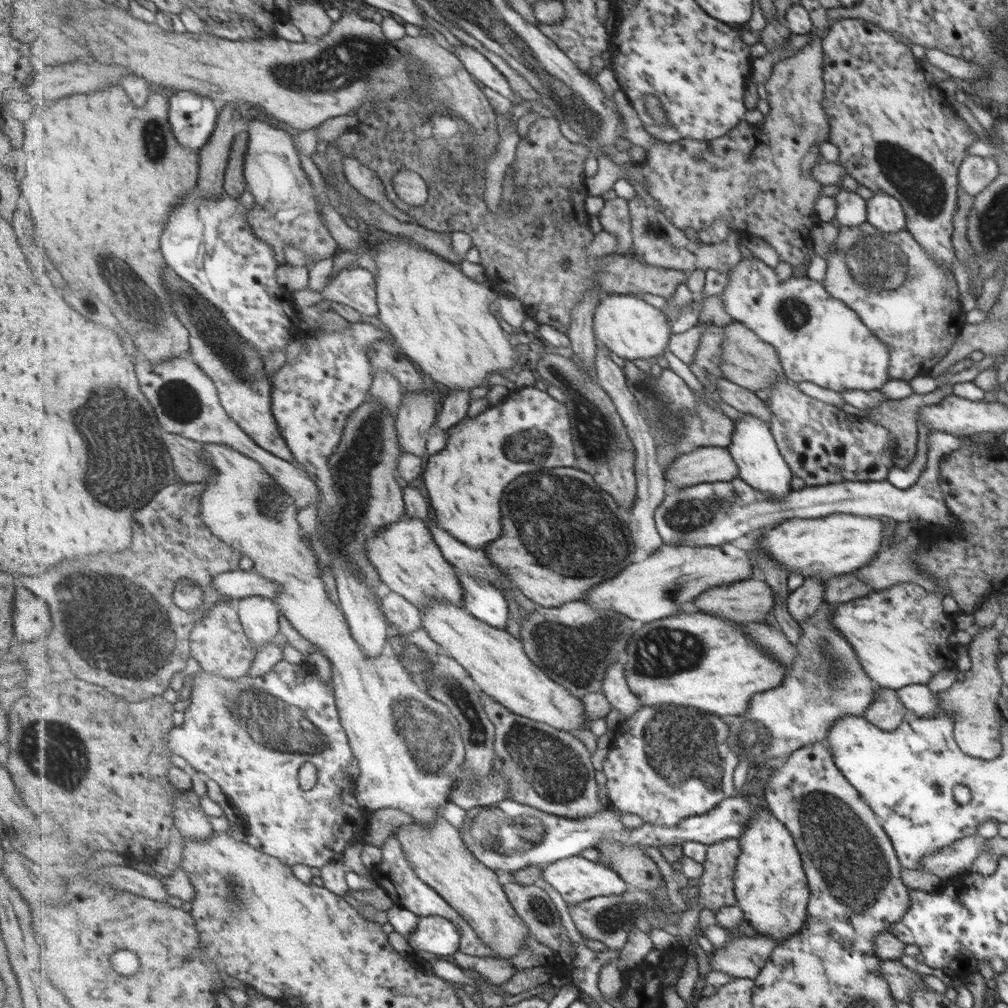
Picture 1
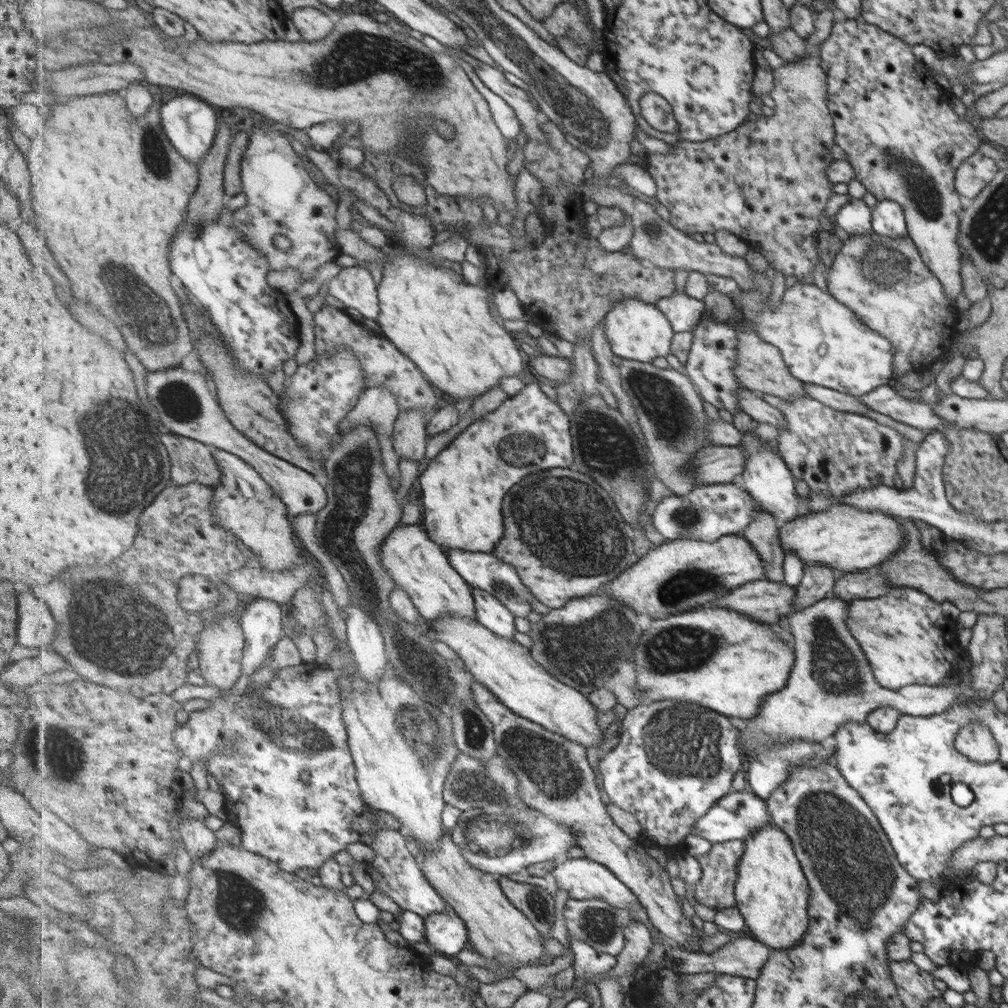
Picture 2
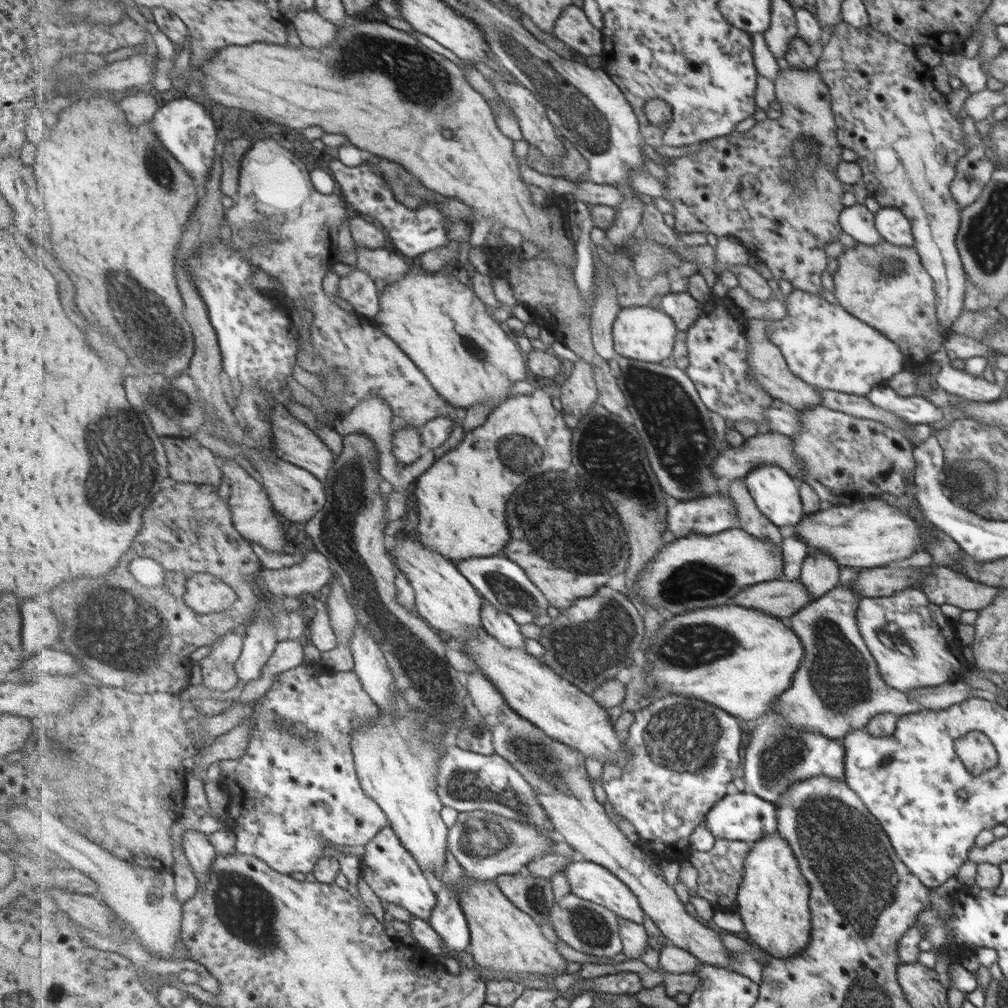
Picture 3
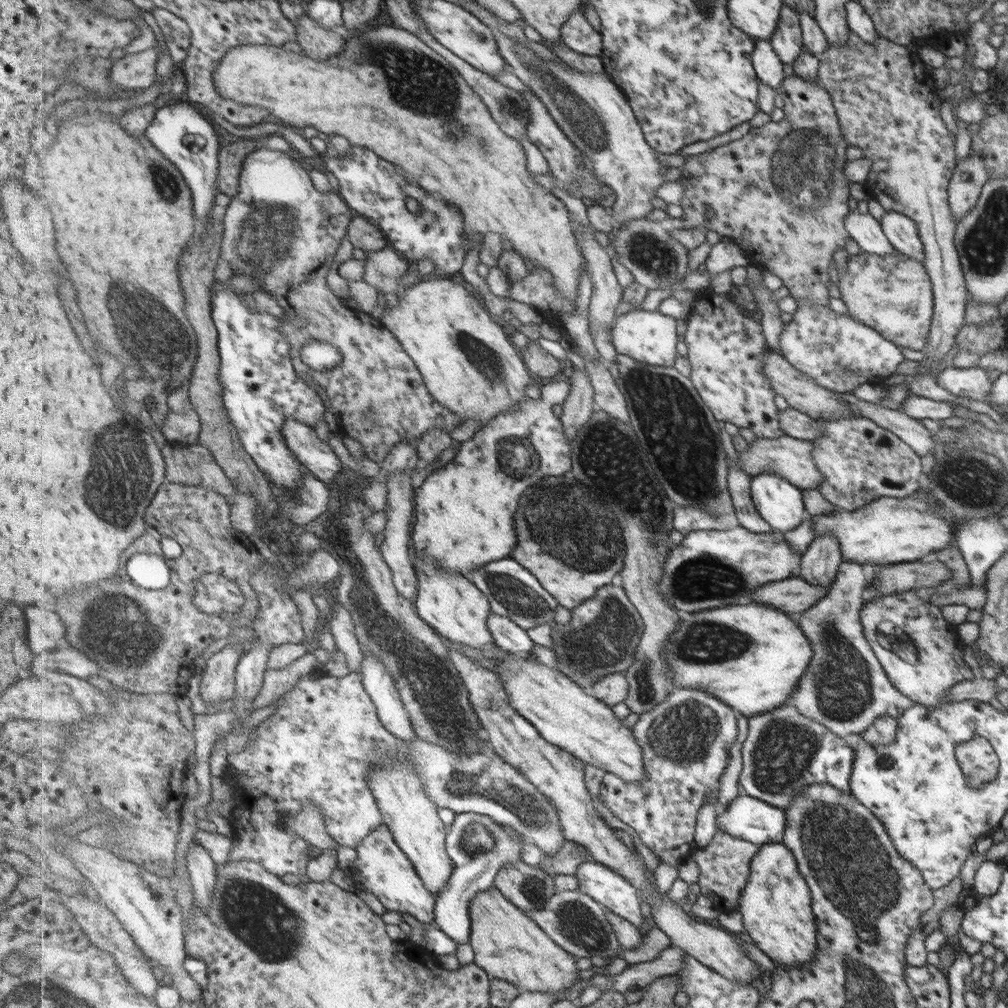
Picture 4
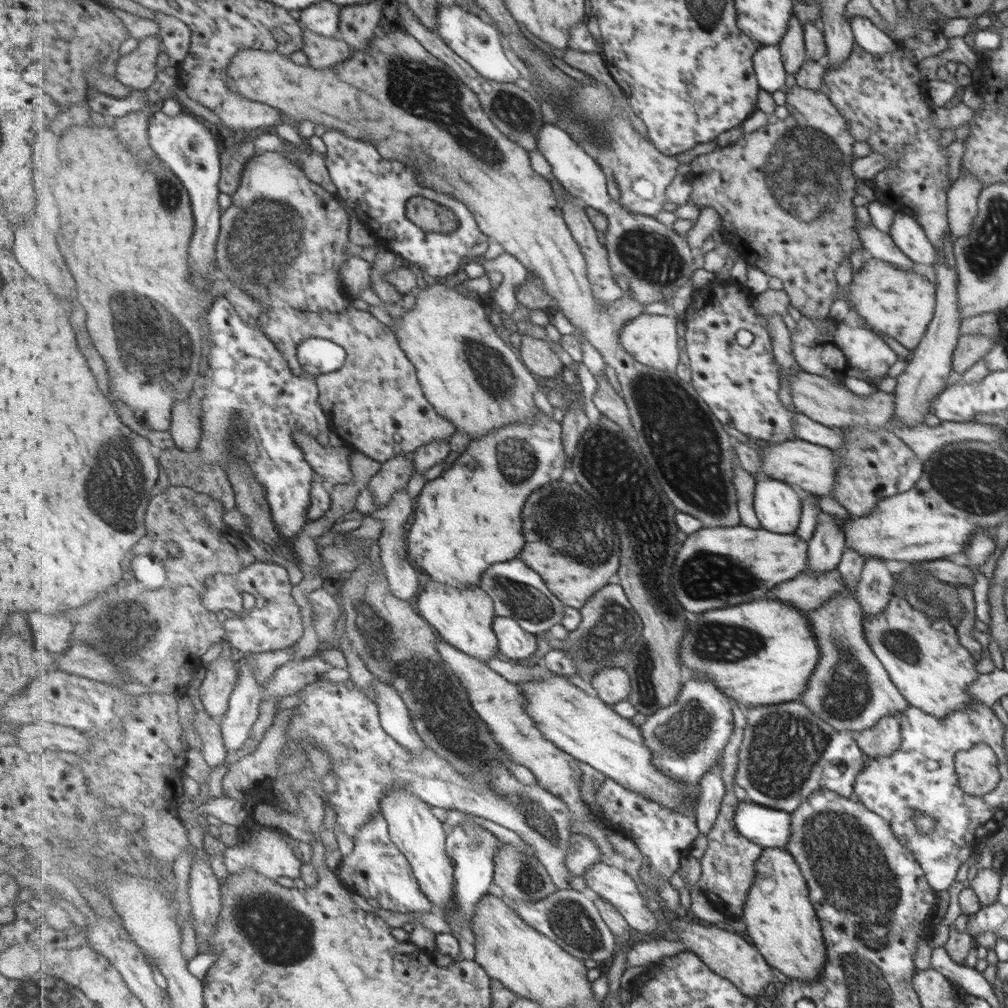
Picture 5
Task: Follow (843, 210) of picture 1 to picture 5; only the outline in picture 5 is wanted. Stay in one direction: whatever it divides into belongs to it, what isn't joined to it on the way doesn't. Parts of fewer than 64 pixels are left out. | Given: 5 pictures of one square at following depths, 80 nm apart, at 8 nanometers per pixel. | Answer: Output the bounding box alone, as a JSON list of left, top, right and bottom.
[860,224,914,271]

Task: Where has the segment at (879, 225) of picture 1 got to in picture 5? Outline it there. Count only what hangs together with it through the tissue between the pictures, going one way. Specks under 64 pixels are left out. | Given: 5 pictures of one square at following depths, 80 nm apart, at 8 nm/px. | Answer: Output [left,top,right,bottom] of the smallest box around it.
[888,212,936,266]

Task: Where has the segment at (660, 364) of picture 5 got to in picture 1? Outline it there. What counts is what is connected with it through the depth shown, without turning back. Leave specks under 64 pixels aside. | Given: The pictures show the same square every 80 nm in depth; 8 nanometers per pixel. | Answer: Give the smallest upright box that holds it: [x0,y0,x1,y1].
[594,294,672,361]

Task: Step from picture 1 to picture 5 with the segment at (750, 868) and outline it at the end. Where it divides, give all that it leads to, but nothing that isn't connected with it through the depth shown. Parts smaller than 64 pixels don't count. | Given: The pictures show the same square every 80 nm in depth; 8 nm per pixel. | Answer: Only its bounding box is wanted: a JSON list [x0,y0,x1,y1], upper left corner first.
[741,848,827,983]

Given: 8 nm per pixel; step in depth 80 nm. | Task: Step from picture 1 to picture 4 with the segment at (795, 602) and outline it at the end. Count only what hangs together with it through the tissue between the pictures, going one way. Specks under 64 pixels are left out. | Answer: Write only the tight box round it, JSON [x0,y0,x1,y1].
[796,534,841,587]

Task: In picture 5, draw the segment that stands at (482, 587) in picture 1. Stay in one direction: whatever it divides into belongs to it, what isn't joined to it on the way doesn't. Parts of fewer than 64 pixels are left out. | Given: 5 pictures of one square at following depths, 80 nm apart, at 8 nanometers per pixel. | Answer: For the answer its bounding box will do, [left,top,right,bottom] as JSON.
[495,616,537,660]

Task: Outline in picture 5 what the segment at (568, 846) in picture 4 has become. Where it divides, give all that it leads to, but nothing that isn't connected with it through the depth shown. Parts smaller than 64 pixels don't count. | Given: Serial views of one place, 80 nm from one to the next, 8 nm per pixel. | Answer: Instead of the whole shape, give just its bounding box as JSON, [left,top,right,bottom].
[565,834,602,876]

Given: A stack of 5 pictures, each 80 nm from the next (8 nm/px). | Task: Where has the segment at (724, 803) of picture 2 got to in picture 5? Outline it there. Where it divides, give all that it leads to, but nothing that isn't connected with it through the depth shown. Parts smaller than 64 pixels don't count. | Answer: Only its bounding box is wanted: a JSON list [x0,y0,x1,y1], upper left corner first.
[732,800,788,849]

